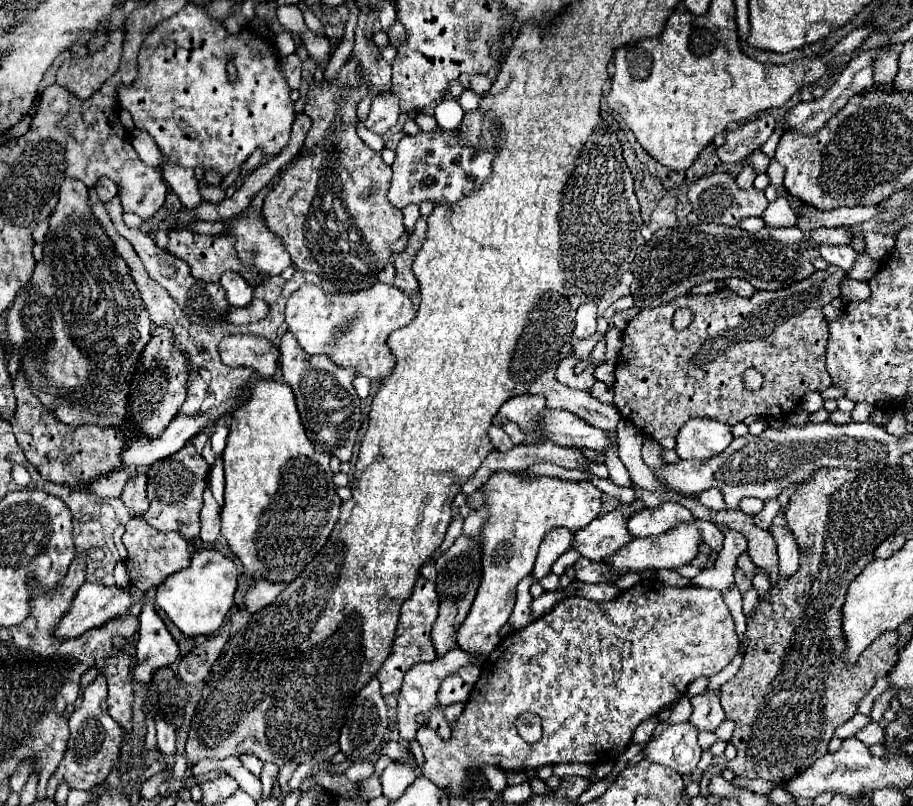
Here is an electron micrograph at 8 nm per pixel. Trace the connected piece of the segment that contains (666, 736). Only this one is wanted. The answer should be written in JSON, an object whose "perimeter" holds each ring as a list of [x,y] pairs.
{"perimeter":[[[688,722],[672,724],[666,730],[662,730],[660,736],[654,736],[640,750],[640,754],[646,760],[674,770],[678,774],[692,774],[702,752],[696,736],[696,728],[692,728]]]}

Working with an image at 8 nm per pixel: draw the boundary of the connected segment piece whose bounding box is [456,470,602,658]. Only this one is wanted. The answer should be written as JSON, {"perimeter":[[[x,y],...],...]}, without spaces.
{"perimeter":[[[498,470],[488,476],[488,480],[480,486],[480,492],[484,496],[484,506],[488,508],[488,518],[482,524],[480,534],[480,554],[482,554],[482,582],[478,588],[478,594],[474,598],[474,604],[470,608],[470,614],[466,616],[464,624],[458,632],[458,646],[472,654],[482,654],[484,658],[500,644],[500,630],[508,622],[514,602],[516,602],[516,586],[522,578],[526,578],[532,572],[534,560],[538,556],[538,546],[546,532],[554,528],[566,528],[570,532],[576,532],[580,528],[586,528],[594,518],[600,516],[600,498],[602,492],[590,482],[590,480],[578,480],[568,482],[552,476],[534,476],[530,472],[510,472],[510,470]]]}

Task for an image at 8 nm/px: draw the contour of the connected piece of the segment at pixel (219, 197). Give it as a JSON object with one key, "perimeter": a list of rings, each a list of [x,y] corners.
{"perimeter":[[[206,186],[206,188],[202,188],[202,196],[204,196],[204,200],[218,204],[226,198],[226,192],[220,186]]]}

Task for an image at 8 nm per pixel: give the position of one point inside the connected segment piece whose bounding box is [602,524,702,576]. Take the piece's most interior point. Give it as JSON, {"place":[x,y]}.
{"place":[678,547]}

